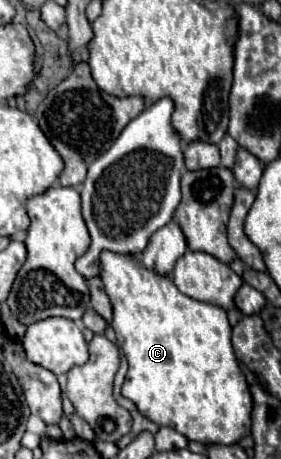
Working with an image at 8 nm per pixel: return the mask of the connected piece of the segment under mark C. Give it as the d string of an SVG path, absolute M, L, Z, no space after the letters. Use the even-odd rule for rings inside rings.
M112 251L100 253L100 279L104 291L110 297L118 345L128 359L128 373L122 385L122 395L132 399L142 415L158 425L166 425L186 435L190 441L208 443L238 443L250 433L252 395L246 385L246 377L236 361L230 323L226 311L212 303L196 301L178 291L172 277L158 275L146 269L136 255L120 255Z

